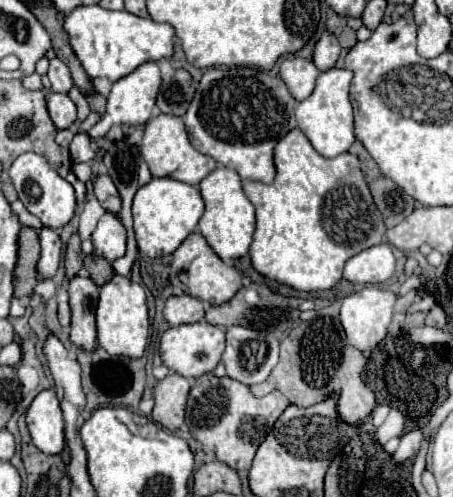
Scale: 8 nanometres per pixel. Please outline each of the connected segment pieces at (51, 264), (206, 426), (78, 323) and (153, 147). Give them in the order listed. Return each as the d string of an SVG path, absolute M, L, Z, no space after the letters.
M42 228L40 244L42 244L42 254L40 254L40 262L38 262L38 274L40 274L40 278L54 276L58 270L60 252L62 252L60 236L50 228Z
M204 374L196 378L190 390L186 424L192 438L202 444L202 450L208 456L232 466L234 470L248 470L258 446L264 442L266 434L272 430L274 422L288 408L288 404L288 398L278 390L268 394L266 400L258 400L242 382L236 382L228 376L218 378L214 374Z
M76 276L68 280L70 308L72 308L72 326L70 326L70 342L76 348L86 352L96 350L96 302L98 302L98 286L88 276Z
M158 114L156 118L150 118L146 132L144 132L144 140L140 144L140 154L146 160L150 174L152 176L170 176L174 180L186 182L186 184L200 184L214 168L216 168L216 160L210 156L200 154L188 138L188 132L184 128L182 118L176 118L172 114Z

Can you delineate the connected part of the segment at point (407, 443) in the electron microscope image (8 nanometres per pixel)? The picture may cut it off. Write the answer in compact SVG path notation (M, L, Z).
M412 430L412 432L404 434L404 436L400 438L398 450L396 450L394 456L392 456L394 462L396 462L398 466L404 466L410 458L414 458L414 456L418 454L420 442L422 442L422 430Z

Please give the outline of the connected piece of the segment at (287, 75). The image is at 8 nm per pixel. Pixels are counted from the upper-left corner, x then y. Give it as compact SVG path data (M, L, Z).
M292 56L292 58L286 58L280 66L280 78L288 86L294 100L298 100L298 102L312 94L318 74L320 72L314 66L314 62L306 60L306 58Z

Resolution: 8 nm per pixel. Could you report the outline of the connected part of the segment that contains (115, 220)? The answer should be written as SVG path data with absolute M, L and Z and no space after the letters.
M106 212L94 234L92 234L92 242L94 242L94 254L102 256L110 262L122 258L126 254L126 230L120 222L118 216Z

